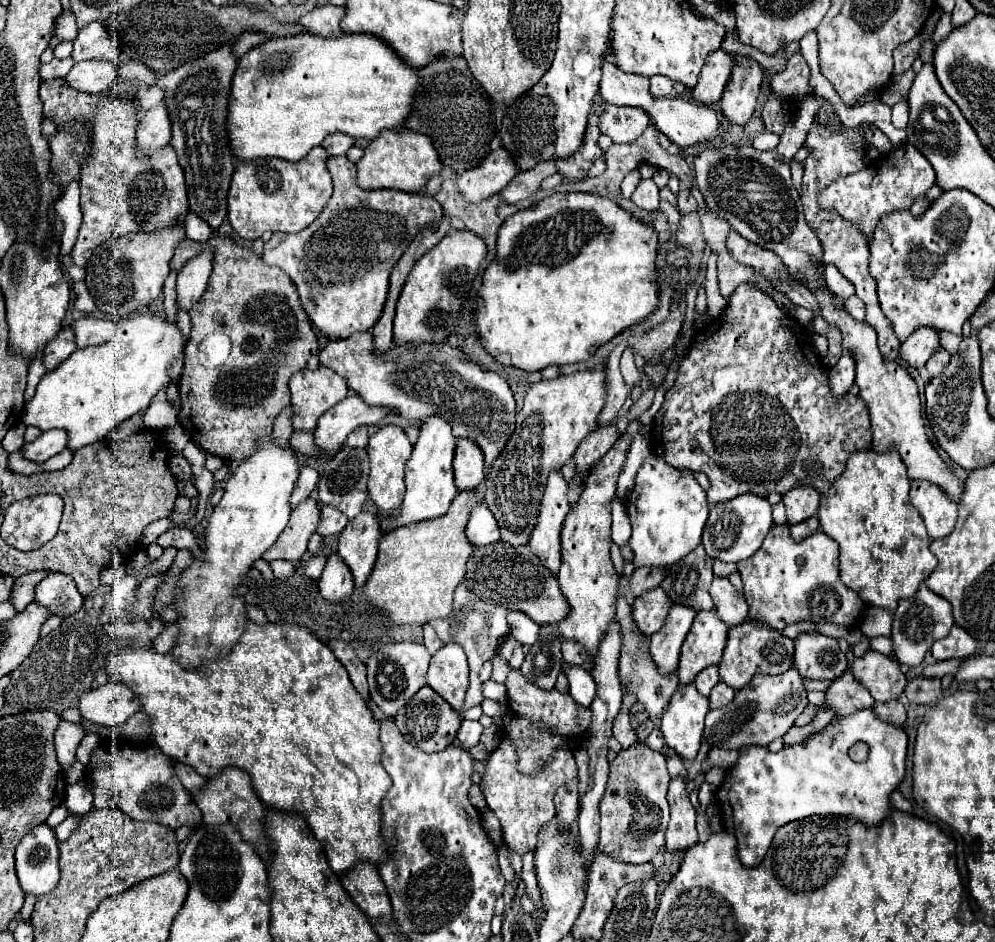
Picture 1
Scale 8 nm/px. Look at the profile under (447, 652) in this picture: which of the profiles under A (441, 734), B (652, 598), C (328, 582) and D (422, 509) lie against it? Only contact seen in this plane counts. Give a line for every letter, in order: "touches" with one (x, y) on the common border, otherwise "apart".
A: touches (444, 699)
B: apart
C: apart
D: apart

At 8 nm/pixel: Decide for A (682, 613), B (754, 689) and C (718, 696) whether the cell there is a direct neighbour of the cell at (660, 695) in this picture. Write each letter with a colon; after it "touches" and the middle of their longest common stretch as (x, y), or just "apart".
A: touches (654, 663)
B: apart
C: apart

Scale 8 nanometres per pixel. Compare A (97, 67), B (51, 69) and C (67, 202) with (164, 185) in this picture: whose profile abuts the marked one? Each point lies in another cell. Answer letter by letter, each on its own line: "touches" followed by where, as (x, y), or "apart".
A: touches (80, 91)
B: touches (52, 78)
C: touches (80, 217)

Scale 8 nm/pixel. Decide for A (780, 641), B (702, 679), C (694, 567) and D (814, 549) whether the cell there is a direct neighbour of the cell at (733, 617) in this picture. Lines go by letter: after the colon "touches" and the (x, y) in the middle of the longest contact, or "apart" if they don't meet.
A: touches (738, 623)
B: apart
C: touches (710, 595)
D: touches (747, 605)

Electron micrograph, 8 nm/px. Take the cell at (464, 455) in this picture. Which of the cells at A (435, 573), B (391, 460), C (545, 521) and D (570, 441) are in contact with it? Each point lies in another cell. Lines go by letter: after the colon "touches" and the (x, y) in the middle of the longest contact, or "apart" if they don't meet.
A: touches (468, 489)
B: apart
C: apart
D: touches (484, 476)

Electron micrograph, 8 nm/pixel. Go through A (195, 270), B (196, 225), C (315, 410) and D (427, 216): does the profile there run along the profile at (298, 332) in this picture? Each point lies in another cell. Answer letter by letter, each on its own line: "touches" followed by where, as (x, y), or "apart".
A: touches (208, 275)
B: touches (198, 241)
C: touches (288, 385)
D: touches (293, 283)

